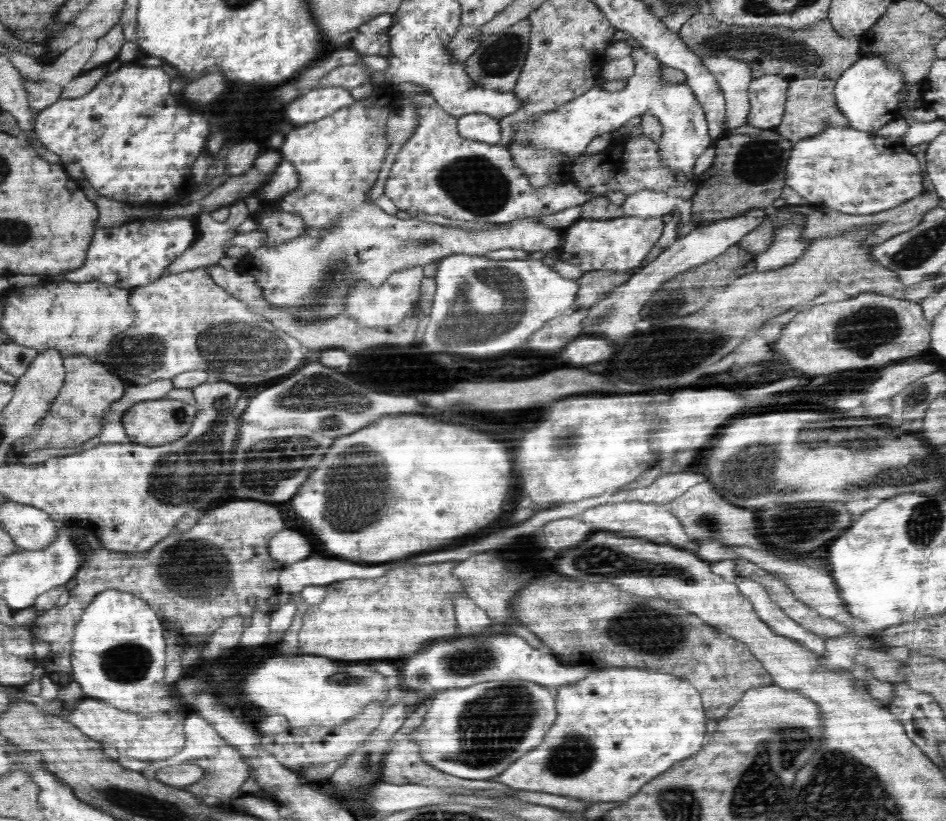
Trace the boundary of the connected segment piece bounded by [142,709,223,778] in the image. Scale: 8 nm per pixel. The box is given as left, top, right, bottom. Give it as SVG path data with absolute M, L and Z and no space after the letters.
M190 710L192 716L185 718L184 732L186 732L186 746L182 750L182 754L174 756L174 758L168 758L168 760L162 760L162 762L152 762L142 774L146 778L154 778L158 768L164 768L164 766L176 766L176 764L184 764L184 762L190 762L190 760L200 760L200 758L212 758L220 744L222 744L223 738L214 730L211 724L203 716L198 716L198 712Z

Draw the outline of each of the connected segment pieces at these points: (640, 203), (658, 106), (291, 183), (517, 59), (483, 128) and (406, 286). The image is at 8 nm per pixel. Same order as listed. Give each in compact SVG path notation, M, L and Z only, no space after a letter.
M640 190L632 196L626 196L622 210L626 216L638 218L657 218L668 214L678 206L676 194L654 192L653 190Z
M632 48L632 58L635 69L633 76L625 81L624 90L608 93L596 86L582 96L566 102L558 110L540 114L536 120L520 124L516 138L510 144L558 150L566 153L570 160L574 160L580 153L585 152L590 141L596 136L616 131L631 118L653 114L663 126L663 134L657 143L660 162L675 173L692 177L694 162L706 148L714 146L715 142L708 132L705 110L686 82L668 83L662 79L660 66L663 64L656 57L642 49Z
M283 158L280 164L272 172L271 179L262 185L262 192L258 190L257 198L260 198L263 204L268 204L269 201L282 199L286 194L290 194L292 190L296 190L300 184L296 167Z
M526 17L512 26L486 35L480 44L480 48L464 62L464 69L474 83L478 83L484 89L491 89L508 94L516 87L518 77L527 57L530 46L530 19Z
M484 113L466 114L457 118L459 135L466 140L498 144L501 135L499 119Z
M414 266L414 268L406 268L406 270L390 274L390 278L378 289L370 287L370 285L358 284L346 300L346 312L350 316L354 316L362 326L388 328L388 326L400 324L408 312L418 310L420 286L424 277L424 267Z

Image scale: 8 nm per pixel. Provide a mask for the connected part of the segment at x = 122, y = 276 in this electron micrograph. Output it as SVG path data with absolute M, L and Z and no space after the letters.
M138 218L134 222L126 222L114 228L97 228L87 250L86 262L76 270L65 272L62 278L78 283L98 281L128 290L156 282L166 274L170 262L184 254L196 241L194 227L194 219Z

